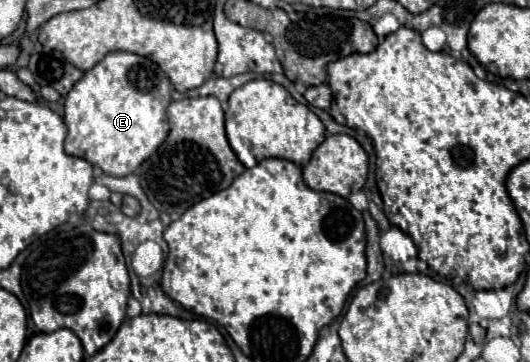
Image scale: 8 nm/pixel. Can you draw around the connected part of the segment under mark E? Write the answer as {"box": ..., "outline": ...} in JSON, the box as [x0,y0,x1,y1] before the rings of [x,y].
{"box":[64,52,170,176],"outline":[[[110,52],[98,62],[92,70],[84,72],[84,76],[74,84],[64,104],[64,124],[68,128],[68,136],[64,142],[64,150],[72,156],[84,158],[90,164],[102,168],[110,176],[128,176],[132,174],[146,158],[158,150],[158,146],[166,140],[170,126],[166,108],[170,104],[170,80],[168,76],[148,58],[132,54],[132,52]]]}

